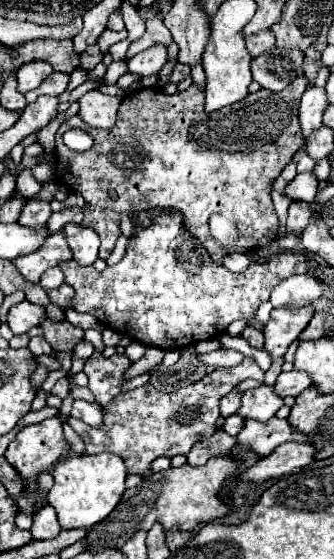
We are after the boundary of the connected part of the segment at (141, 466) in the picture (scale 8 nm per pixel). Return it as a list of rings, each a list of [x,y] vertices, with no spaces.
[[[244,358],[234,368],[216,368],[202,380],[170,394],[162,394],[152,386],[118,394],[104,408],[104,422],[98,428],[92,428],[72,416],[68,418],[68,424],[84,440],[86,454],[118,454],[124,460],[128,474],[144,476],[158,456],[172,458],[176,454],[188,454],[196,442],[210,438],[218,430],[216,420],[220,418],[222,394],[226,394],[230,386],[236,386],[248,378],[264,382],[264,372],[252,358]]]

